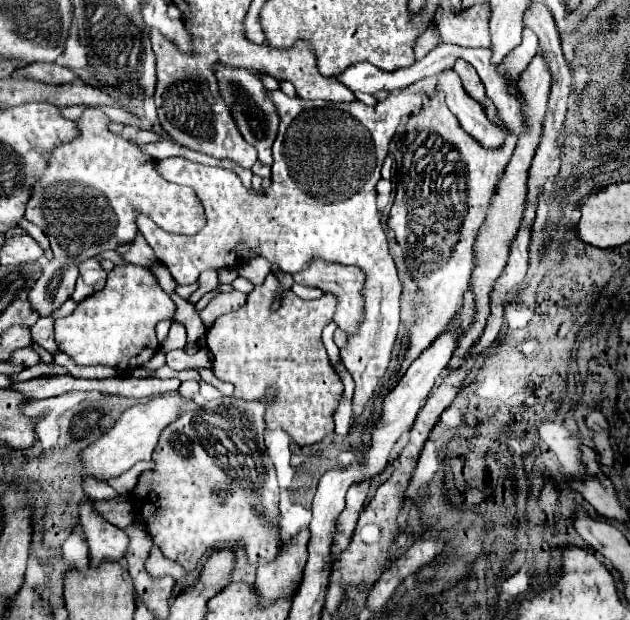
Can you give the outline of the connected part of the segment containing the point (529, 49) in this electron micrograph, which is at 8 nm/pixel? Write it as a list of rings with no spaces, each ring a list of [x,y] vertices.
[[[524,27],[524,39],[522,39],[522,43],[506,57],[506,61],[500,67],[500,71],[508,73],[512,79],[518,79],[520,73],[530,63],[530,59],[536,55],[536,51],[538,51],[536,33],[532,33],[532,29],[528,29],[528,27]]]

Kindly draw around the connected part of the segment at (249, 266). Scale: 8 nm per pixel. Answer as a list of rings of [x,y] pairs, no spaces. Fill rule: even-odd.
[[[258,255],[258,257],[242,263],[240,269],[238,269],[238,273],[244,275],[246,279],[250,279],[254,285],[256,285],[256,283],[262,283],[262,279],[270,273],[270,261],[268,261],[266,257]]]

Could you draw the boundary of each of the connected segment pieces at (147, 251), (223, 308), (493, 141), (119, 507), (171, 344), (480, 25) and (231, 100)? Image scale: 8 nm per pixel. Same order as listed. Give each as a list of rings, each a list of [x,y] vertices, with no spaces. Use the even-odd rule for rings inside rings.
[[[140,232],[131,243],[130,250],[123,255],[129,263],[151,267],[157,262],[155,254]]]
[[[232,290],[231,292],[219,293],[204,307],[204,311],[200,313],[200,319],[204,321],[206,329],[214,325],[214,321],[228,313],[228,311],[235,311],[244,305],[246,302],[246,295],[240,291]]]
[[[446,69],[440,75],[438,89],[444,91],[446,105],[458,117],[462,129],[468,135],[472,135],[484,149],[498,149],[500,145],[504,145],[508,131],[504,127],[492,123],[488,119],[488,115],[484,113],[484,107],[464,93],[464,89],[458,81],[458,75],[454,71]]]
[[[94,501],[96,511],[100,513],[100,517],[104,517],[108,523],[116,525],[118,529],[126,529],[132,523],[134,511],[128,503],[124,501]]]
[[[174,321],[170,327],[168,337],[160,345],[159,351],[166,354],[176,349],[183,349],[187,343],[186,328],[177,321]]]
[[[476,3],[464,9],[458,17],[452,15],[446,5],[438,9],[438,25],[444,43],[456,43],[460,47],[492,47],[488,31],[488,3]]]
[[[216,63],[214,65],[214,73],[218,77],[218,87],[220,87],[220,95],[224,99],[224,103],[228,105],[238,131],[242,133],[242,137],[252,143],[258,151],[258,159],[264,165],[272,163],[272,143],[278,131],[278,115],[274,111],[274,105],[264,97],[264,87],[262,83],[250,75],[246,69],[234,69],[230,65],[222,65]]]

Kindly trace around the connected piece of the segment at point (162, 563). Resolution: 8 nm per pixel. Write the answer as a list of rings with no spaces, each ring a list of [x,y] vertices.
[[[154,545],[150,549],[150,555],[148,555],[144,567],[152,577],[168,577],[170,575],[174,581],[184,581],[188,577],[188,571],[178,561],[164,557],[164,553],[160,553],[158,545]]]

